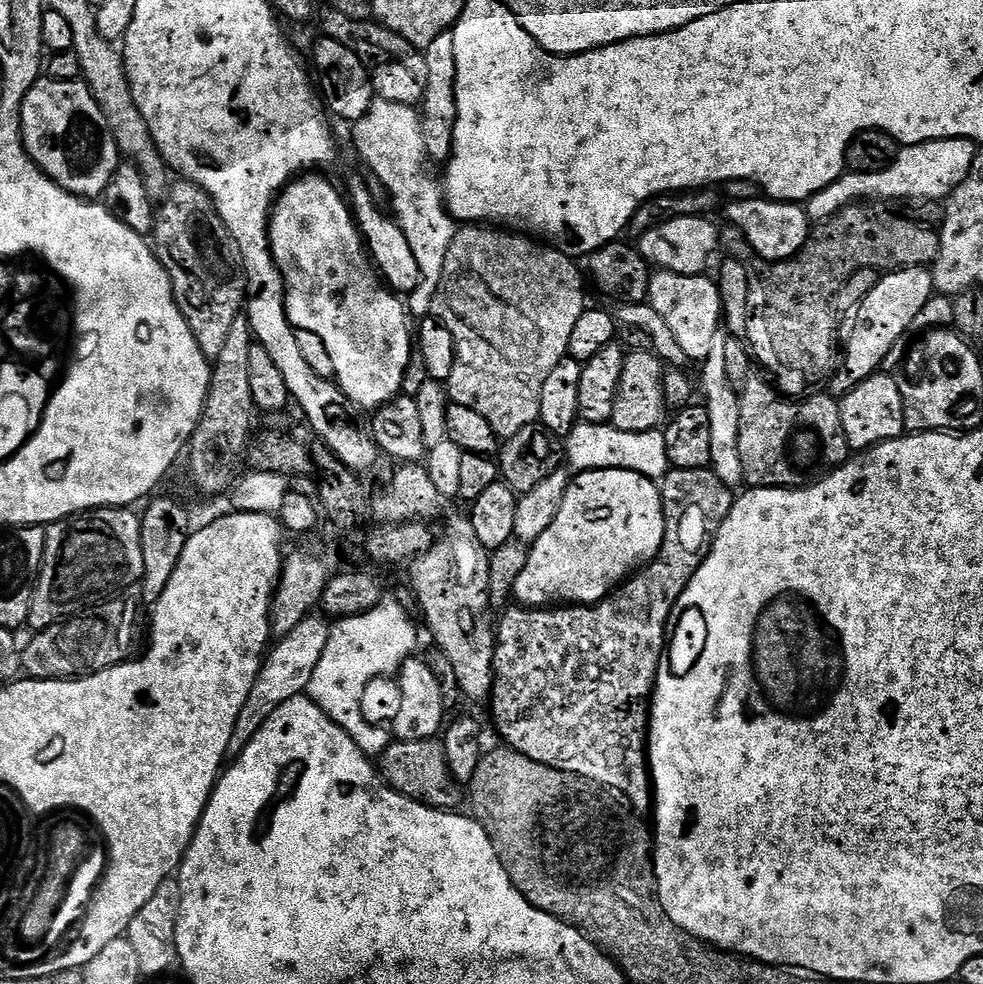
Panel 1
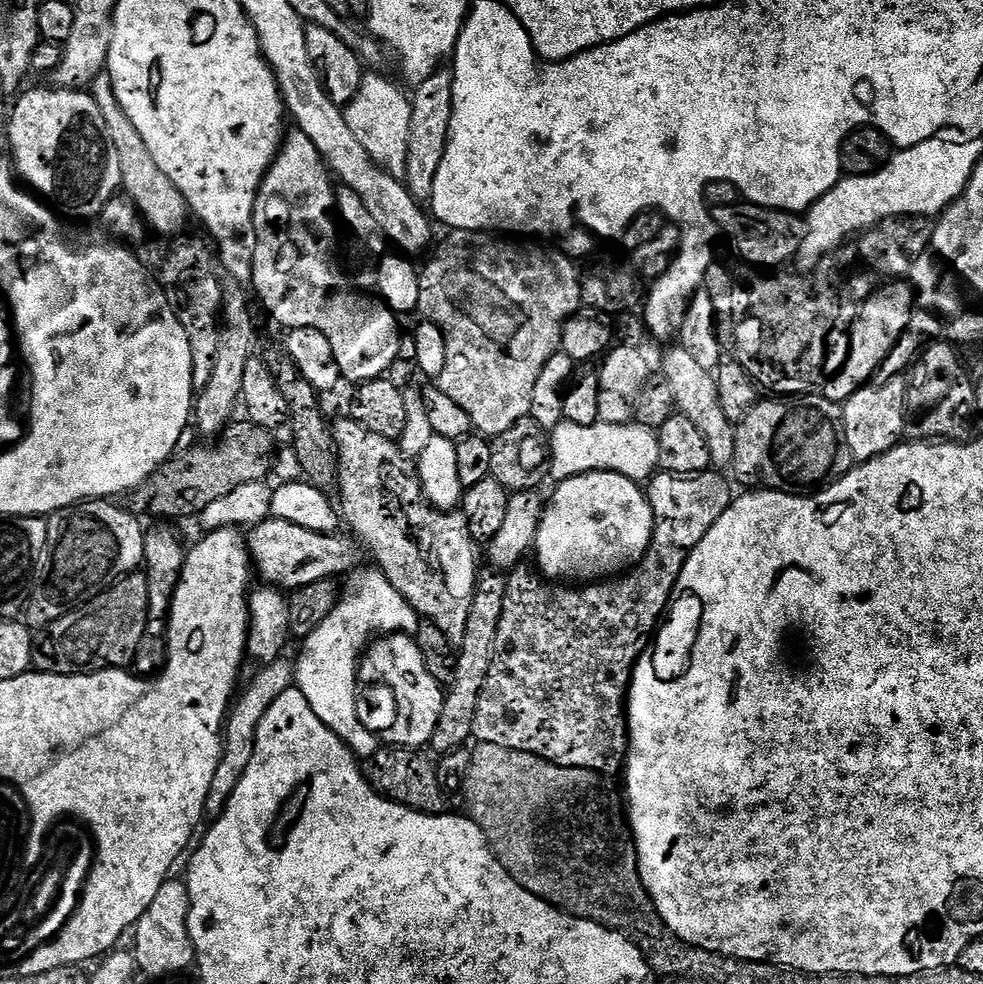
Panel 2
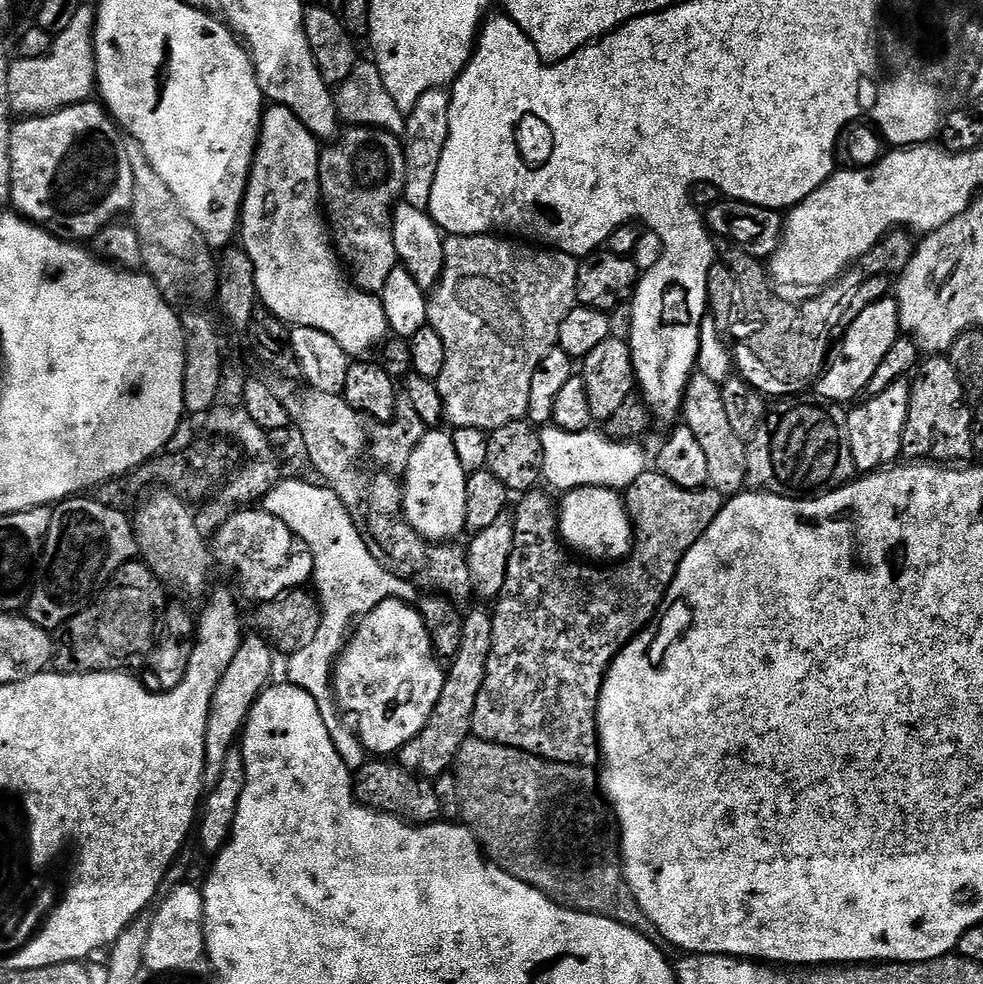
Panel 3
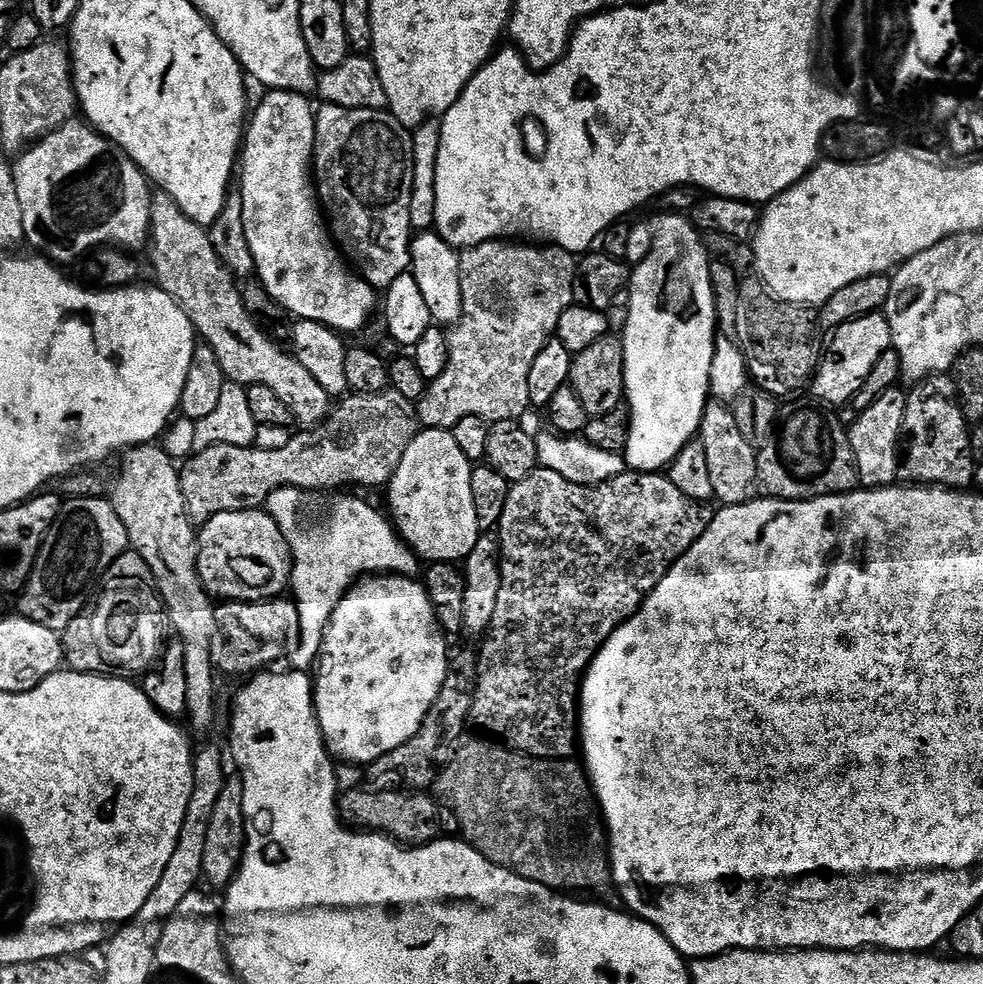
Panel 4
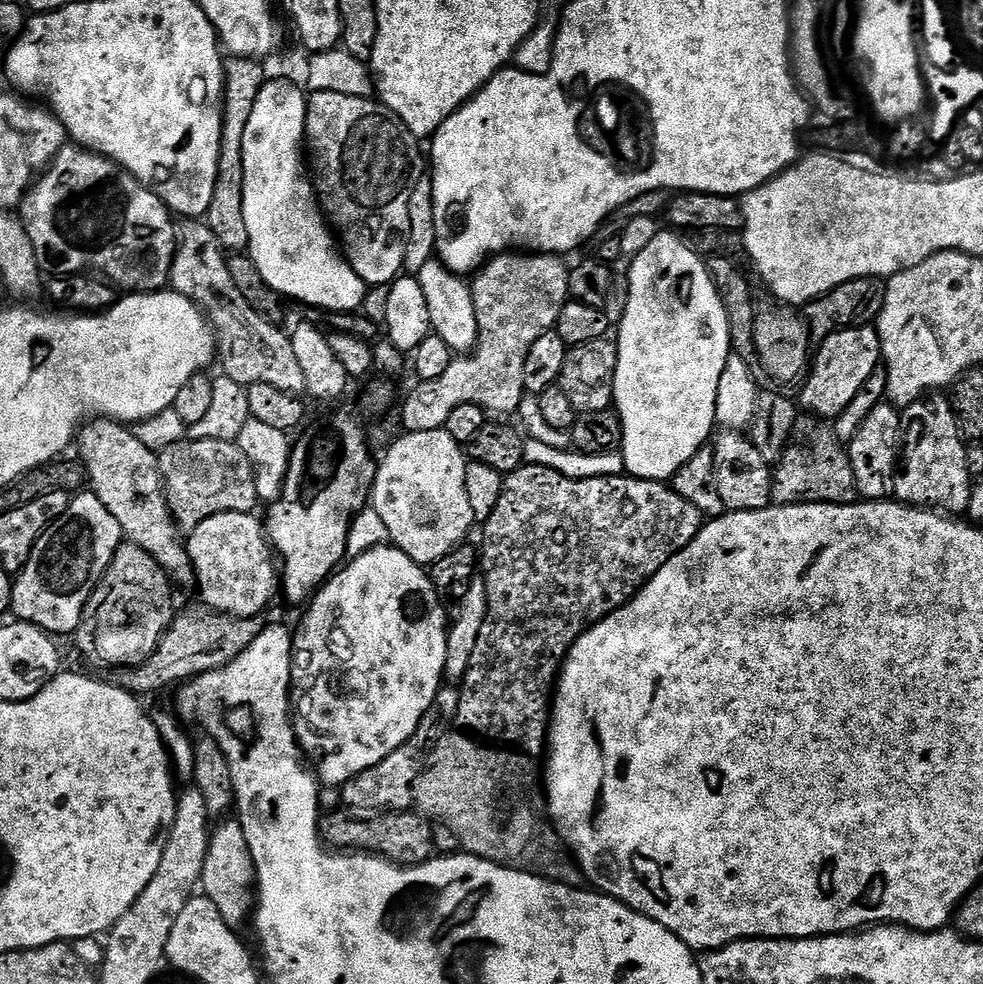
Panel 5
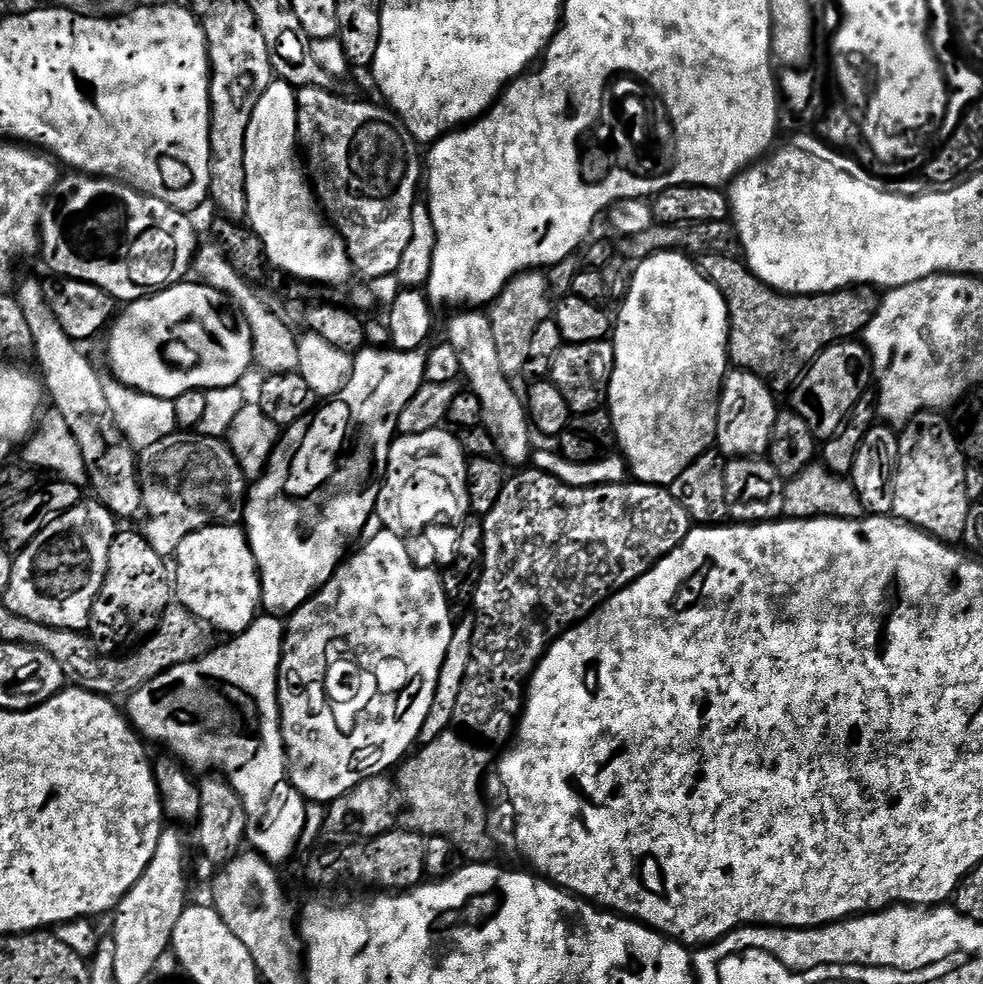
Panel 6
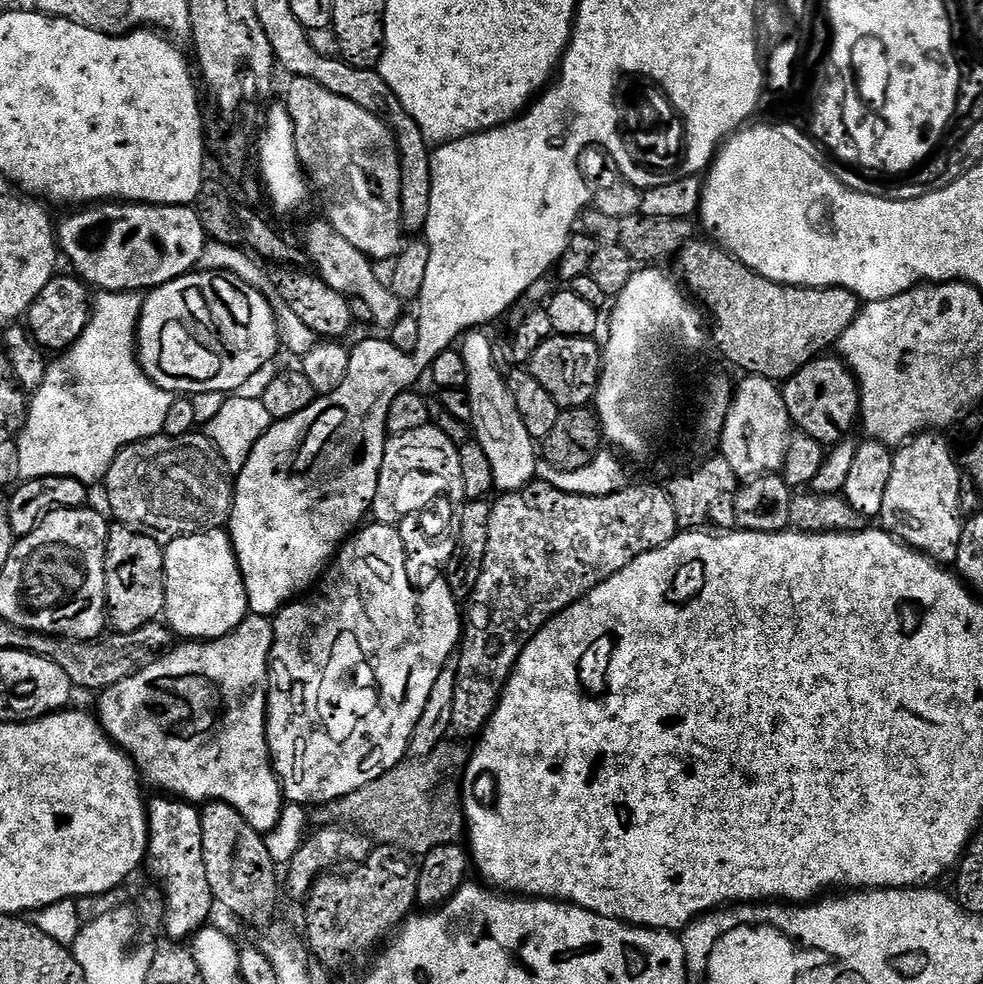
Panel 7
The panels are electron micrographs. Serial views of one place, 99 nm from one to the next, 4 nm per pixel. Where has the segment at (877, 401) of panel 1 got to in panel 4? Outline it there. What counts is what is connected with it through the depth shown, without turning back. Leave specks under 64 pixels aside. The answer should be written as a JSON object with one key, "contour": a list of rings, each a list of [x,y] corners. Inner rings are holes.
{"contour":[[[903,387],[888,388],[866,414],[862,414],[848,428],[850,446],[854,450],[856,469],[860,475],[860,484],[865,489],[891,488],[898,480],[898,466],[902,449],[900,447],[900,431],[906,414],[908,392]]]}

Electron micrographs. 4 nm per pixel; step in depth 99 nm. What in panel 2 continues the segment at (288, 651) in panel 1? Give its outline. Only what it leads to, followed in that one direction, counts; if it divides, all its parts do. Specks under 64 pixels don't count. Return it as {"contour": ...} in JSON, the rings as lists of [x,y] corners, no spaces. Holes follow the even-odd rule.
{"contour":[[[281,658],[272,664],[267,664],[259,669],[256,681],[249,686],[248,690],[235,701],[230,715],[226,721],[224,734],[224,753],[220,756],[220,765],[214,778],[214,786],[210,786],[210,794],[206,798],[205,813],[209,817],[219,818],[224,807],[228,805],[228,799],[234,794],[234,790],[240,784],[240,780],[248,772],[250,758],[254,758],[254,742],[258,734],[258,728],[262,718],[266,718],[266,710],[282,698],[286,689],[293,687],[294,684],[294,664],[288,658]]]}

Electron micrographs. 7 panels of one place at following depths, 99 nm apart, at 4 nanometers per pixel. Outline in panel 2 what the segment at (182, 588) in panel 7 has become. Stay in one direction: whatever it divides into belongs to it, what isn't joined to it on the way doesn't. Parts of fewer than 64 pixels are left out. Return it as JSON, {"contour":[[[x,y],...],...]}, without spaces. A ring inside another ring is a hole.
{"contour":[[[269,518],[255,525],[247,533],[246,539],[248,542],[248,550],[252,553],[252,561],[254,563],[255,571],[258,573],[262,581],[269,585],[275,586],[280,590],[299,590],[310,586],[319,580],[331,580],[333,578],[340,578],[340,575],[351,574],[361,567],[360,552],[362,548],[359,543],[351,535],[345,534],[329,534],[326,532],[315,532],[314,530],[306,530],[306,526],[298,526],[294,522],[286,522],[285,520],[278,520]]]}

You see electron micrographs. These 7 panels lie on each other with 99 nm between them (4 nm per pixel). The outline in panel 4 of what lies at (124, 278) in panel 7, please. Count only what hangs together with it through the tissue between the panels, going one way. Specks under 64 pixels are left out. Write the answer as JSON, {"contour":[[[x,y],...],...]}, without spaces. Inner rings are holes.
{"contour":[[[73,118],[23,149],[18,159],[12,173],[22,202],[22,226],[27,247],[32,247],[29,249],[57,266],[65,266],[74,263],[79,256],[87,257],[93,250],[105,246],[136,250],[132,248],[140,248],[143,244],[145,247],[149,243],[148,223],[154,195],[150,181],[117,144],[111,144],[91,124]]]}

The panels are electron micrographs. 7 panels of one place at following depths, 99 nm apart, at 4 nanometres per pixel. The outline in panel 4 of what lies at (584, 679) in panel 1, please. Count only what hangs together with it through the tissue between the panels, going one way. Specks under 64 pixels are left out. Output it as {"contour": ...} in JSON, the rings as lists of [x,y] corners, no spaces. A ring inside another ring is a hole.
{"contour":[[[536,467],[522,482],[511,485],[506,498],[506,510],[498,525],[500,545],[500,589],[498,606],[490,622],[484,649],[479,649],[476,666],[476,693],[474,702],[468,711],[471,727],[481,728],[481,733],[503,742],[507,747],[515,748],[525,756],[537,756],[543,760],[570,760],[578,752],[578,701],[584,673],[592,665],[592,660],[600,653],[600,648],[635,612],[644,605],[644,600],[662,582],[662,578],[676,565],[678,558],[694,546],[694,542],[708,527],[709,517],[704,516],[705,505],[699,500],[686,498],[682,490],[674,487],[667,475],[655,472],[633,472],[625,470],[605,484],[575,484],[562,474],[549,468]]]}

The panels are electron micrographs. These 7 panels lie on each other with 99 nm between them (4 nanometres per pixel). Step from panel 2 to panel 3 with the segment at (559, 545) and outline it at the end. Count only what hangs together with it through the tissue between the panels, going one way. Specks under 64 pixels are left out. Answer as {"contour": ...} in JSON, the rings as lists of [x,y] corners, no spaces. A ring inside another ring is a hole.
{"contour":[[[575,488],[573,492],[563,493],[561,500],[564,501],[558,504],[560,538],[573,553],[581,552],[576,554],[592,562],[619,562],[631,552],[632,517],[628,514],[625,497],[617,489]]]}

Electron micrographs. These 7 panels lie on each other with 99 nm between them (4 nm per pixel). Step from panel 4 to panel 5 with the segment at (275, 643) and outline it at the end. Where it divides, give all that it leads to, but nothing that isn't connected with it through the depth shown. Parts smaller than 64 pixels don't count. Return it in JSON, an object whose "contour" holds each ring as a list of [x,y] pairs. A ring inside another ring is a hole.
{"contour":[[[203,602],[195,603],[171,617],[164,636],[158,642],[154,654],[146,658],[146,662],[136,668],[113,671],[111,683],[137,698],[145,698],[151,692],[160,692],[171,684],[179,685],[191,680],[193,676],[201,676],[204,672],[218,670],[234,662],[254,642],[254,638],[258,638],[262,624],[257,617],[228,616],[224,612],[214,611]]]}

